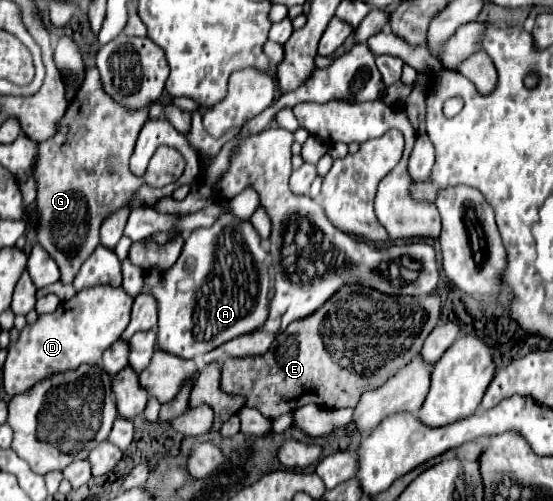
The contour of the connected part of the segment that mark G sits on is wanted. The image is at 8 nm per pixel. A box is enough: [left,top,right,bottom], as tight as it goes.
[36,67,148,283]

